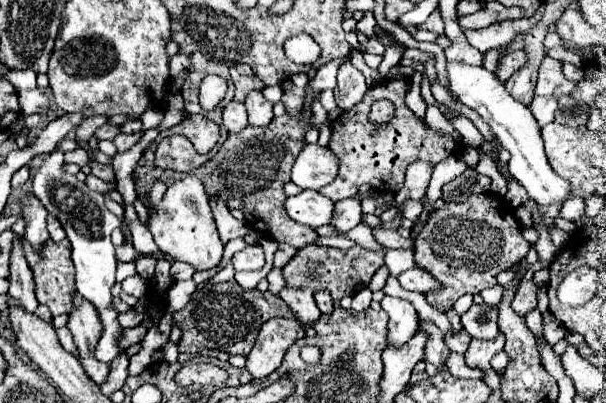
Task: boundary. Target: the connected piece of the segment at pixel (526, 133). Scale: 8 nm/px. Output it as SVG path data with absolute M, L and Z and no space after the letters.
M446 62L448 72L448 84L450 92L468 108L476 110L490 126L496 138L500 140L502 148L506 148L512 158L508 162L508 172L528 190L530 198L538 204L560 204L560 216L572 222L578 222L584 216L584 200L570 196L570 184L560 178L548 164L548 158L544 154L540 126L532 112L516 102L504 88L504 84L488 72L484 66L470 66L464 62Z

